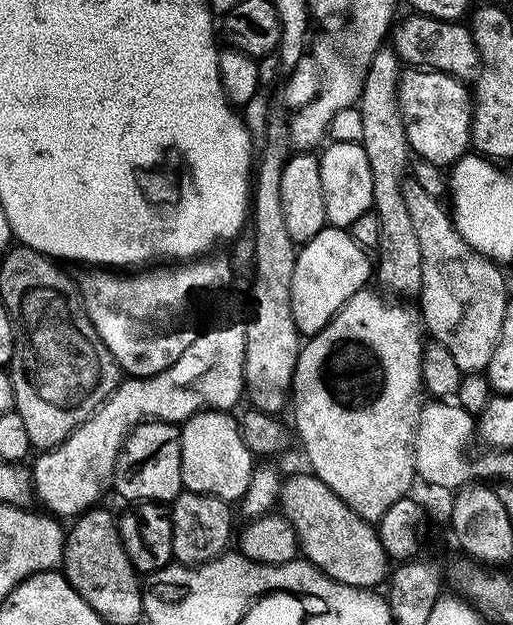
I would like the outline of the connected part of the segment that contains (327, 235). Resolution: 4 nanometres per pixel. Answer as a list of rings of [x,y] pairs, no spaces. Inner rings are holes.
[[[343,227],[322,229],[312,241],[306,242],[295,254],[291,280],[291,310],[300,334],[314,335],[331,322],[332,317],[358,289],[373,277],[373,261],[368,250],[359,245]]]

